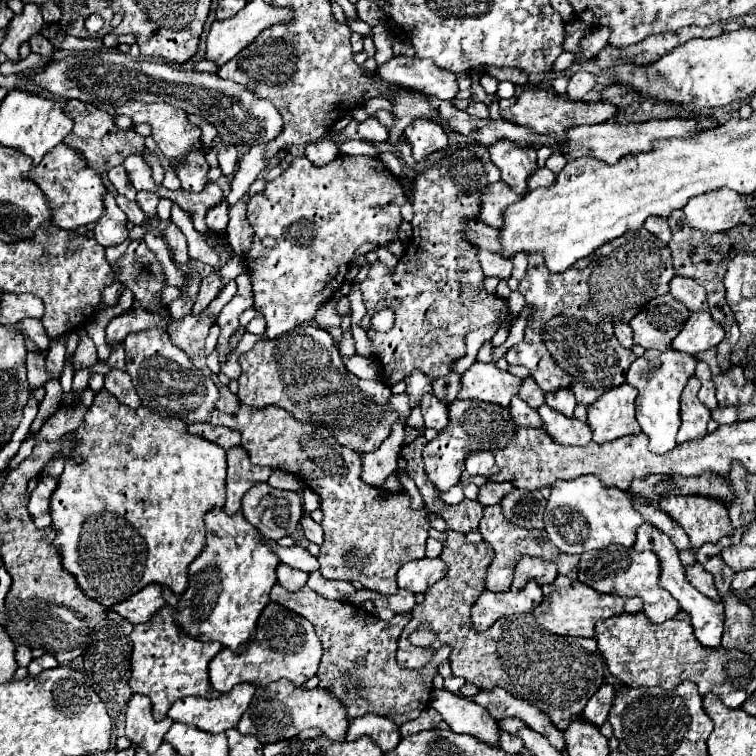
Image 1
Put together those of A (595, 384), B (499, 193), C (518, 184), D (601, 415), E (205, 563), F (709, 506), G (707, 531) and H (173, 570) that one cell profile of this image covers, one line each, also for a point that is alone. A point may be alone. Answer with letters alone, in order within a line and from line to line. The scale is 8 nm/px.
A
B
C
D
E
F G
H

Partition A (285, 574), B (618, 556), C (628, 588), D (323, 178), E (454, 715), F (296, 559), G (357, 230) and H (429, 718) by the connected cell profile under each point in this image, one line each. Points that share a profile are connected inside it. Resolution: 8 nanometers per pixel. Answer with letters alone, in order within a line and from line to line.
A
B C
D G
E
F
H

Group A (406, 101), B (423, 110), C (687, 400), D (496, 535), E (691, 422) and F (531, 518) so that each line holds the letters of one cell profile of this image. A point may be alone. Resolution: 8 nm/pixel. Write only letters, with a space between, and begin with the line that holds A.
A B
C E
D
F

